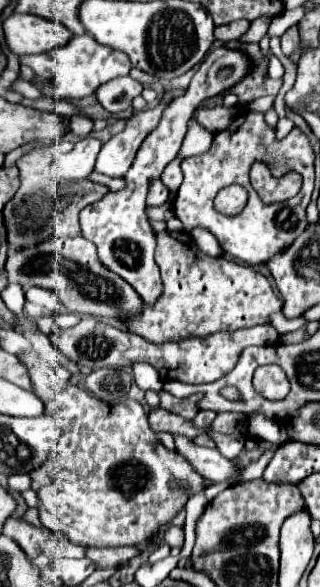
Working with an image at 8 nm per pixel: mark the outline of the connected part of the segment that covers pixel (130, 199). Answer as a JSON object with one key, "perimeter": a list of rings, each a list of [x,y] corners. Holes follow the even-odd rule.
{"perimeter":[[[220,46],[216,50],[212,50],[206,60],[200,64],[198,72],[194,74],[188,90],[176,98],[168,108],[166,114],[162,116],[158,128],[148,136],[146,142],[142,142],[138,156],[134,160],[134,164],[130,166],[130,170],[126,172],[126,182],[128,186],[122,192],[108,192],[102,200],[86,206],[80,212],[80,228],[82,228],[82,236],[92,240],[98,248],[98,258],[102,260],[102,264],[106,264],[112,272],[120,274],[130,286],[136,288],[136,292],[140,294],[140,298],[152,306],[156,304],[156,300],[162,296],[162,280],[160,280],[160,272],[158,266],[154,262],[154,248],[156,248],[156,234],[150,226],[150,220],[146,216],[146,194],[148,194],[148,186],[152,180],[160,178],[164,166],[168,162],[172,162],[182,146],[182,140],[186,136],[186,124],[192,116],[192,112],[208,98],[214,98],[218,94],[228,92],[232,86],[236,86],[238,82],[242,82],[254,68],[252,58],[244,52],[244,50],[232,50],[226,46]],[[222,66],[232,66],[232,74],[226,80],[216,80],[216,72]]]}

